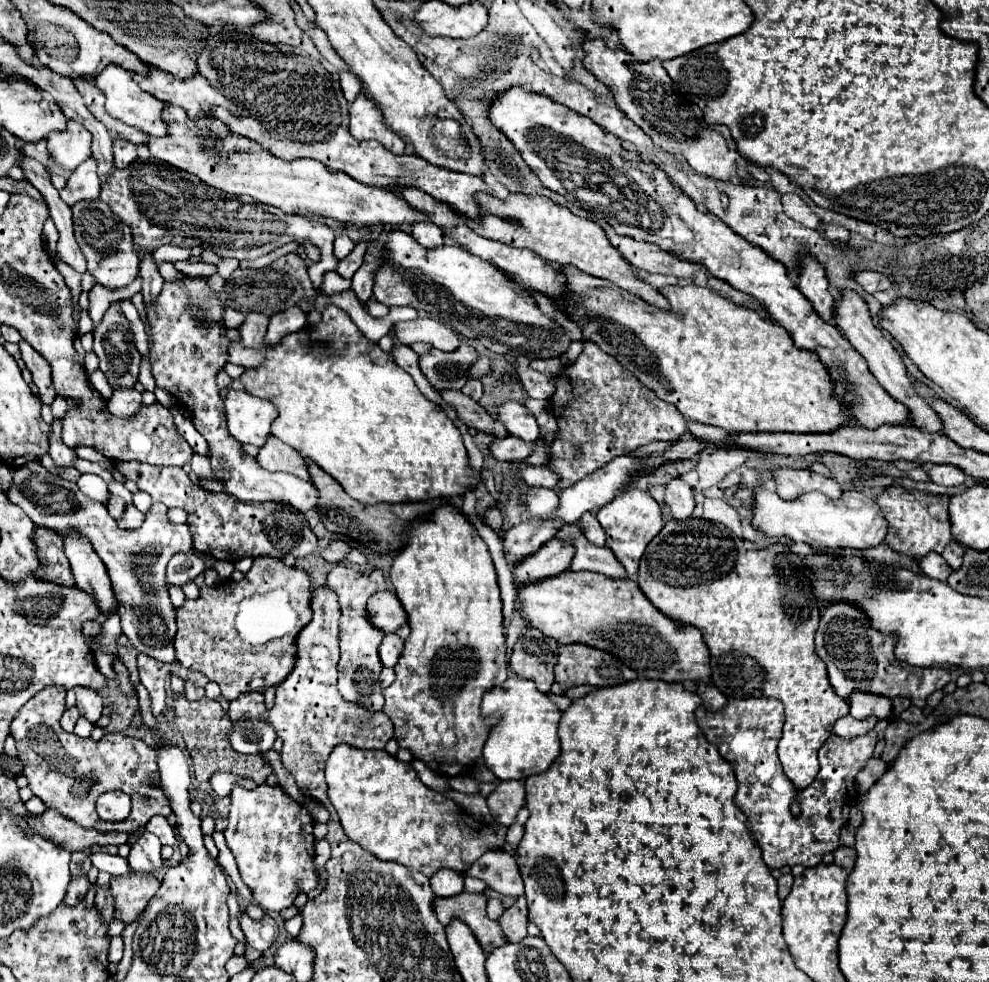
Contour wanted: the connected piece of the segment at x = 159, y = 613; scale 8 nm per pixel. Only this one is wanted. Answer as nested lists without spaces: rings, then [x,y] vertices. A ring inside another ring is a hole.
[[[27,463],[13,473],[13,489],[9,487],[7,497],[11,503],[19,505],[37,527],[55,531],[67,537],[71,531],[83,535],[101,557],[115,597],[119,601],[119,615],[123,635],[131,645],[153,659],[173,663],[175,661],[175,607],[171,605],[165,581],[165,567],[169,559],[177,553],[191,553],[191,533],[187,525],[173,525],[167,519],[167,507],[163,503],[153,503],[145,513],[145,521],[135,531],[121,531],[115,519],[109,515],[107,507],[95,499],[89,499],[77,489],[57,489],[61,479],[55,479],[45,471],[41,463]]]

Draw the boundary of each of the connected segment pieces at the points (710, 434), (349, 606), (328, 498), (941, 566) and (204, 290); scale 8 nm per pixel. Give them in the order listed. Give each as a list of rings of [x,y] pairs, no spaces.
[[[687,421],[686,427],[695,437],[708,441],[726,441],[728,437],[728,433],[721,428],[694,421]]]
[[[335,565],[335,569],[327,577],[327,585],[335,589],[341,603],[340,628],[340,660],[339,660],[339,693],[367,711],[381,711],[383,709],[383,693],[379,685],[379,673],[383,669],[379,661],[379,645],[383,639],[383,631],[375,631],[371,623],[367,623],[365,603],[375,591],[387,589],[386,580],[381,571],[375,569],[371,575],[361,575],[351,567]]]
[[[305,457],[305,463],[309,467],[309,475],[311,475],[311,483],[317,487],[319,491],[319,499],[317,499],[317,509],[321,513],[321,521],[323,525],[331,531],[331,533],[341,533],[347,539],[379,553],[379,555],[395,555],[397,551],[401,551],[405,547],[405,537],[403,533],[407,531],[409,523],[413,523],[417,517],[423,515],[431,515],[441,501],[419,501],[419,503],[397,503],[397,505],[363,505],[355,499],[351,499],[343,487],[331,477],[327,475],[319,465],[315,465],[311,459]]]
[[[931,553],[931,555],[925,555],[921,561],[919,561],[919,567],[925,575],[933,577],[933,579],[939,579],[939,581],[947,581],[947,577],[951,575],[951,567],[945,563],[945,559],[939,555],[939,553]]]
[[[187,275],[183,281],[163,283],[161,293],[145,307],[145,317],[151,327],[149,361],[157,387],[171,393],[177,403],[189,411],[191,423],[205,437],[213,475],[223,483],[223,491],[239,501],[279,501],[289,503],[301,513],[315,509],[315,487],[289,473],[269,473],[259,467],[257,459],[243,451],[243,445],[229,435],[217,373],[227,363],[229,339],[223,323],[223,303],[207,285],[207,277]]]

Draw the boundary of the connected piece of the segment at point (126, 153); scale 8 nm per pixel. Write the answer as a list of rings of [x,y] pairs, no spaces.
[[[117,139],[113,143],[113,155],[115,155],[115,167],[125,169],[137,159],[137,147],[133,143],[127,143],[125,139]]]

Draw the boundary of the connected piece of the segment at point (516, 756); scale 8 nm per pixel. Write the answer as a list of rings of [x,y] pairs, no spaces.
[[[509,677],[501,687],[485,693],[481,711],[483,715],[491,715],[493,711],[503,715],[501,723],[491,729],[483,749],[485,765],[497,775],[499,781],[525,781],[531,775],[547,771],[555,757],[559,757],[561,743],[557,737],[557,723],[561,719],[561,711],[547,695],[537,691],[531,679]]]

